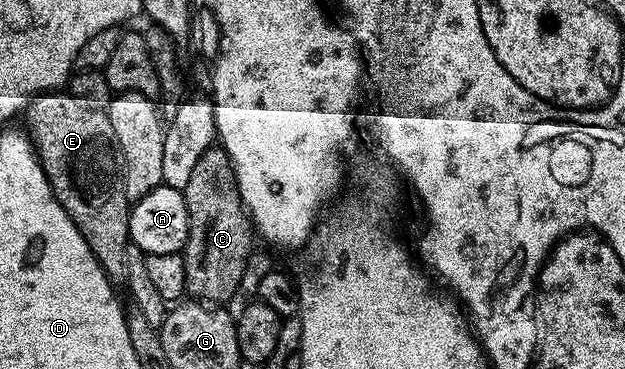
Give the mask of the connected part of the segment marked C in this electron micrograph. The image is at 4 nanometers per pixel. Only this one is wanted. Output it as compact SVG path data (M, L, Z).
M211 147L201 155L183 194L188 212L188 238L182 250L187 292L205 303L228 303L224 301L230 300L244 285L244 275L253 256L254 226L240 201L232 161L223 147Z

